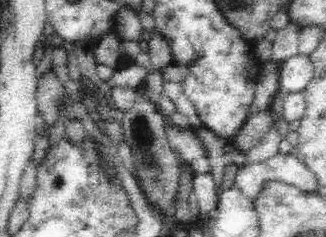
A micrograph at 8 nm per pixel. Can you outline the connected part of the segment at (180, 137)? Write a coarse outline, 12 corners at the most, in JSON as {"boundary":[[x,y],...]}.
{"boundary":[[172,127],[167,137],[193,173],[210,176],[204,145],[191,131]]}

